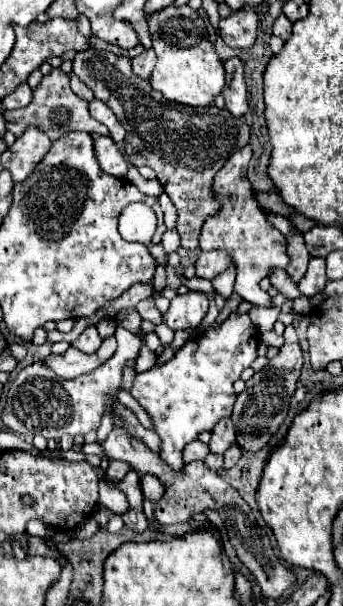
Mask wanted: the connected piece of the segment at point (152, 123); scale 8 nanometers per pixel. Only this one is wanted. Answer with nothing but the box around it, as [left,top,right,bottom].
[73,49,249,251]

